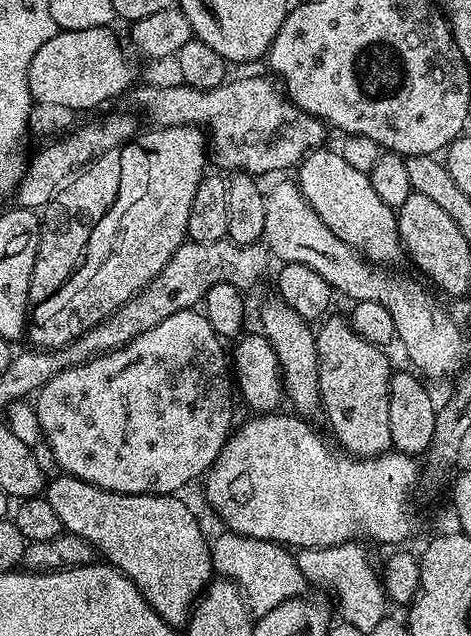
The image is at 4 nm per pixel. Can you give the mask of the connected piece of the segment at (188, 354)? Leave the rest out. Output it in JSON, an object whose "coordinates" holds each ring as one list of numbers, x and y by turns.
{"coordinates":[[191,309,172,313,172,317,164,317,164,321,156,325,156,329,148,329,148,333,140,333,140,337,136,337,120,349,109,351,106,355,95,355,93,359,82,363,79,367,56,373,56,377,52,377,52,381,48,381,41,391,37,392,38,404,34,407,35,413,38,414,38,427,42,430,47,445,50,446,51,457,62,466,59,468,65,474,76,477,80,481,88,481,105,491,129,495,172,495,181,492,181,487,188,486,193,479,201,480,210,466,218,460,222,446,230,438,232,428,235,426,236,391,228,374,228,351,227,348,225,351,222,346,224,346,223,340,212,329,205,314,201,310]]}

